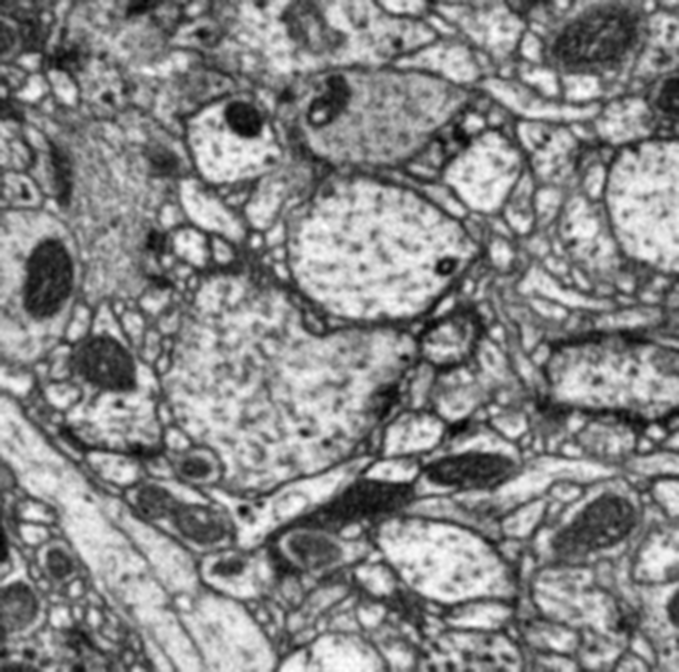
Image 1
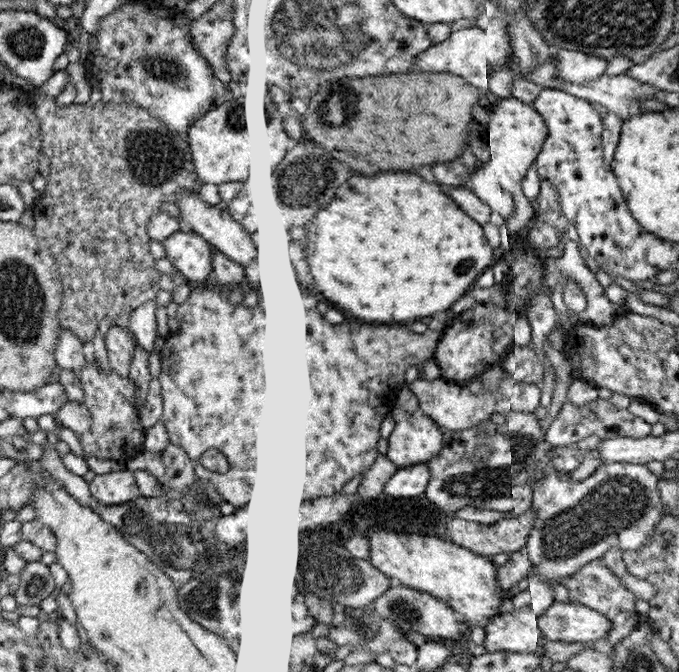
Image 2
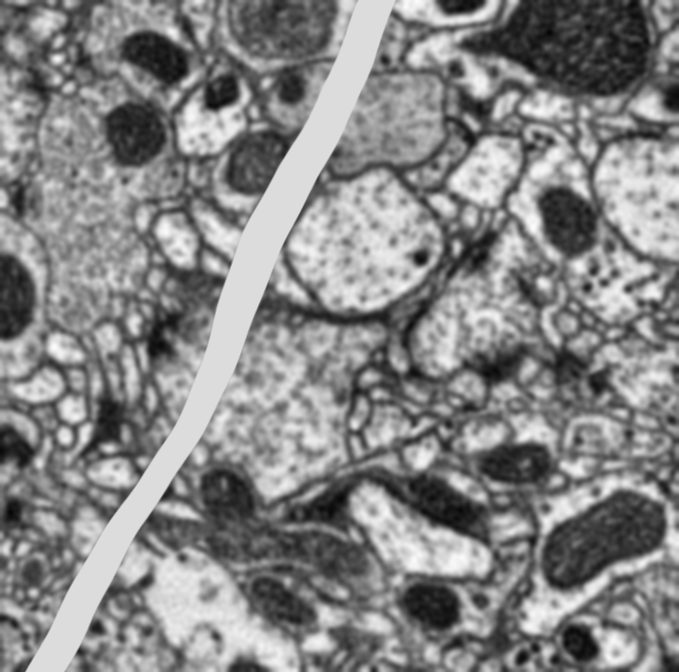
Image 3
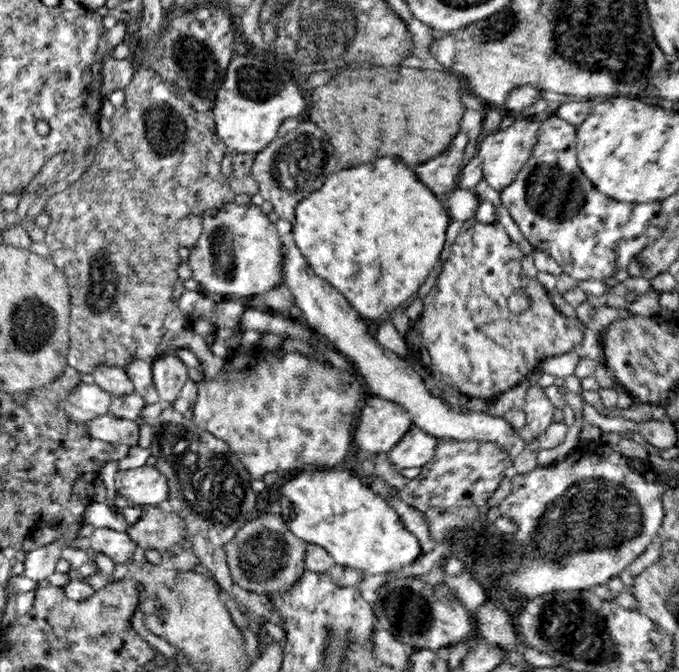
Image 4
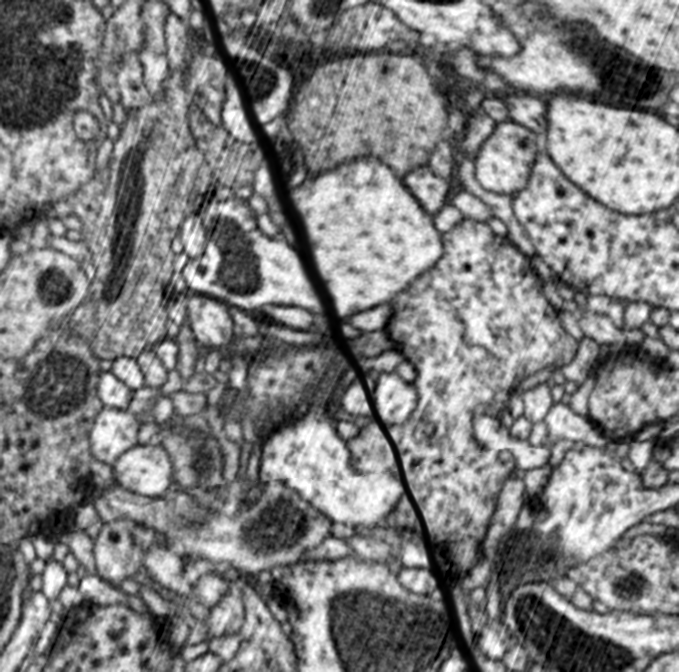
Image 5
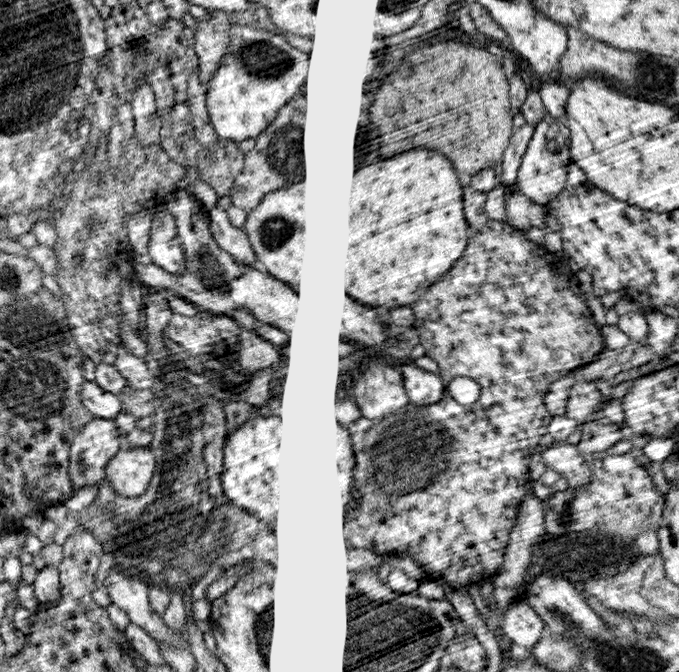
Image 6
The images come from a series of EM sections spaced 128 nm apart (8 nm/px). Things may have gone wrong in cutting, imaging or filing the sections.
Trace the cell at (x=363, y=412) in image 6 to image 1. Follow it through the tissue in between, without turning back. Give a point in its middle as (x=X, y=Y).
(x=411, y=433)

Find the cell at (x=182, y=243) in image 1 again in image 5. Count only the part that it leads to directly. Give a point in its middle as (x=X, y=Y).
(x=254, y=274)

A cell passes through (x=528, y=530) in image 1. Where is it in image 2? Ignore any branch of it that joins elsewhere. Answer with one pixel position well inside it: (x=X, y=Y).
(x=520, y=563)

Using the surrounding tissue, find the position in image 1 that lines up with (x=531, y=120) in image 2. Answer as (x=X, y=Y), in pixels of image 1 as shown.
(x=514, y=148)

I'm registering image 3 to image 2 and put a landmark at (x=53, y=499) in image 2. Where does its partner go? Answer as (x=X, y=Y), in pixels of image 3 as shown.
(x=48, y=485)

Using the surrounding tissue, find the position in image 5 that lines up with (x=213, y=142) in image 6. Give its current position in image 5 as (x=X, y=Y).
(x=236, y=141)

